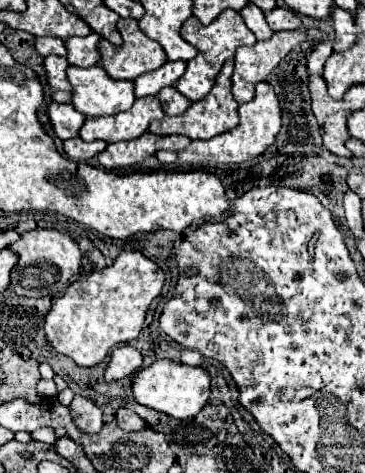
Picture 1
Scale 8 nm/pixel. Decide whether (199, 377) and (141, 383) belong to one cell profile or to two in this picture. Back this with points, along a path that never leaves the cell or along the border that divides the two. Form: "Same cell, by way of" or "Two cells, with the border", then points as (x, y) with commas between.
Same cell, by way of (170, 380)

